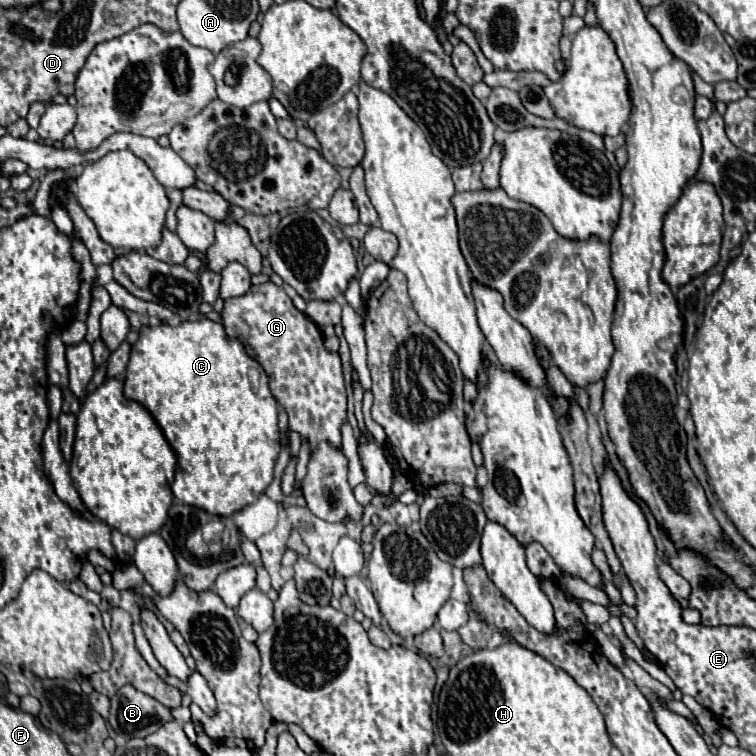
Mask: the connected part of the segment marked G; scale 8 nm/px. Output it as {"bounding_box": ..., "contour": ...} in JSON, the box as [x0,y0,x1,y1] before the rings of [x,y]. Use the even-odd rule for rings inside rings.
{"bounding_box":[221,282,347,448],"contour":[[[273,282],[251,286],[245,296],[225,300],[221,324],[227,336],[239,340],[245,352],[267,372],[273,396],[289,414],[289,430],[307,438],[311,448],[323,440],[341,444],[341,422],[347,418],[347,398],[339,354],[325,350],[321,330],[293,306],[285,290]]]}

